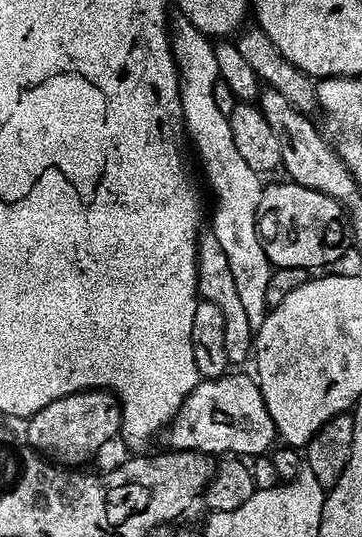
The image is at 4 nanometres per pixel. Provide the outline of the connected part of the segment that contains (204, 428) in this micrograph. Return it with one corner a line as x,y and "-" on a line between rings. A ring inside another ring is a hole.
228,373
221,379
200,382
199,387
193,389
193,393
171,423
165,438
171,442
168,444
172,451
199,451
212,457
258,457
266,456
276,446
274,443
277,443
277,432
258,382
252,376
250,379
247,375

